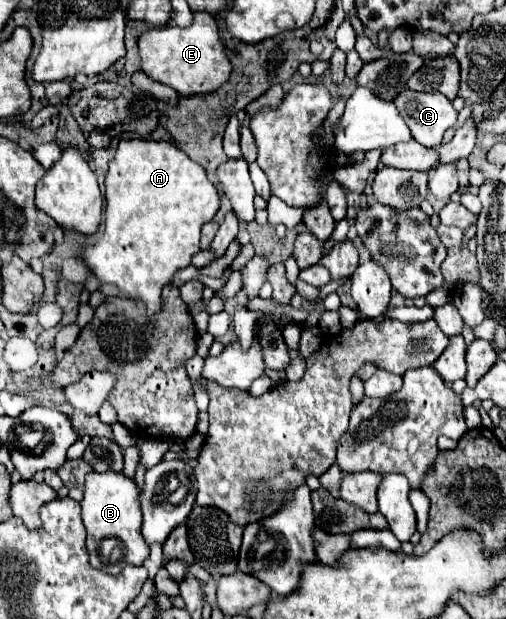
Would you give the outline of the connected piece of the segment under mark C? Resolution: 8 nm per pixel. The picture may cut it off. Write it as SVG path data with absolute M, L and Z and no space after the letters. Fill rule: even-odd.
M404 90L394 100L400 116L412 130L412 138L426 146L434 148L442 142L442 136L448 128L456 124L458 112L444 94L422 94Z

